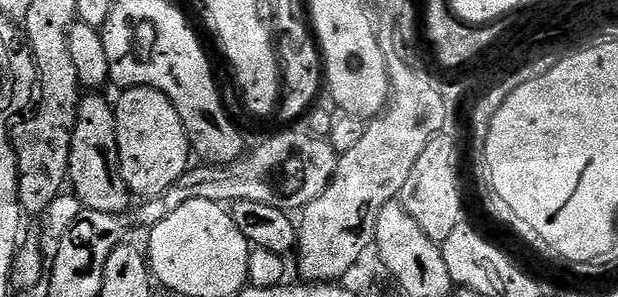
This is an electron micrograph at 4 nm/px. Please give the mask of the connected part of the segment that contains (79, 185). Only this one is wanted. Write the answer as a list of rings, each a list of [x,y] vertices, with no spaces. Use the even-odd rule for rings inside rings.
[[[102,93],[83,94],[78,103],[78,120],[72,137],[68,179],[72,184],[73,194],[78,196],[83,208],[88,211],[120,212],[132,203],[132,193],[127,189],[120,169],[114,109],[115,104],[111,100],[109,103]]]

